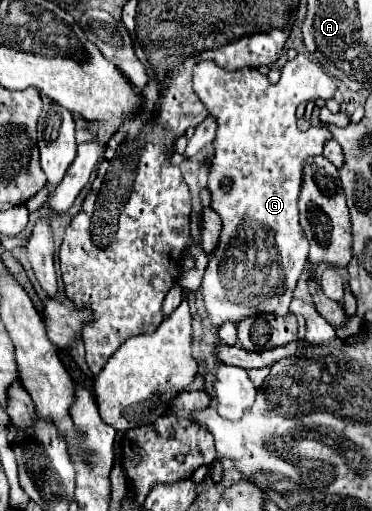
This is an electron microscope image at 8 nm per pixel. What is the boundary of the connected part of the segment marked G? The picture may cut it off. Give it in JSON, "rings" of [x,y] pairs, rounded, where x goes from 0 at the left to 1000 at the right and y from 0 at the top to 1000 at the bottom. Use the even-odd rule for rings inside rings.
{"rings":[[[801,106],[790,117],[774,117],[758,133],[758,153],[747,164],[726,164],[688,133],[651,133],[608,141],[597,133],[570,133],[559,153],[559,121],[538,121],[522,133],[522,180],[559,215],[559,227],[581,231],[581,270],[575,270],[575,313],[559,341],[559,372],[570,399],[565,407],[597,427],[591,466],[575,493],[559,501],[559,521],[548,528],[543,556],[527,579],[548,591],[548,611],[575,642],[591,642],[608,630],[640,634],[672,618],[742,614],[769,618],[785,587],[790,560],[817,532],[828,509],[828,474],[817,450],[801,434],[801,372],[812,360],[812,317],[828,301],[866,301],[866,282],[887,270],[882,254],[828,250],[823,258],[796,247],[796,211],[801,204],[833,192],[892,192],[903,176],[898,153],[866,137],[849,121],[828,117],[817,106]],[[618,348],[634,360],[618,380],[597,380],[586,356]]]}

